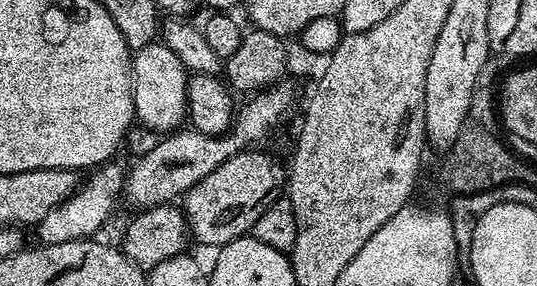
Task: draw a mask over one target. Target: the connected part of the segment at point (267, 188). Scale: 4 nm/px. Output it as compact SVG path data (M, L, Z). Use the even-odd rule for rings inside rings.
M244 150L233 154L229 162L217 166L213 174L201 178L201 182L197 182L197 186L190 188L182 197L181 207L187 218L187 230L194 239L196 236L203 244L222 246L238 236L248 235L263 211L280 199L285 188L284 165L259 151L263 150Z

